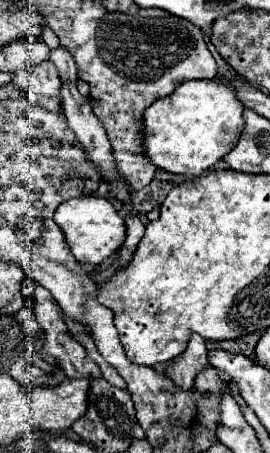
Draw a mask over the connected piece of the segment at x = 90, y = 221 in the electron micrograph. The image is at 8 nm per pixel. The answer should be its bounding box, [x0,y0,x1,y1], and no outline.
[54,195,126,265]

